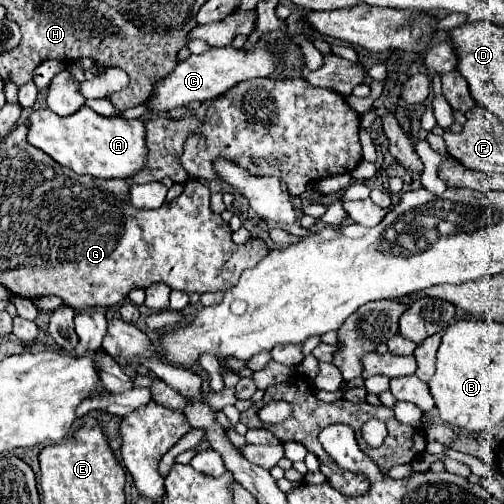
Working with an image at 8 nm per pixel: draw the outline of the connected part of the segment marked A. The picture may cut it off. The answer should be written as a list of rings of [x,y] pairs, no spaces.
[[[83,106],[71,116],[57,116],[49,108],[37,110],[29,116],[27,142],[49,154],[61,166],[71,168],[77,174],[89,174],[97,178],[121,178],[129,180],[147,164],[145,124],[143,120],[121,120],[119,116],[101,116],[89,106]]]

